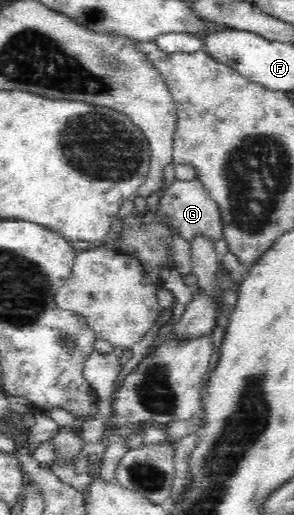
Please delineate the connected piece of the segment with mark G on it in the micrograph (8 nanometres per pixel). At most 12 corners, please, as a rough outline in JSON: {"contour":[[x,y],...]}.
{"contour":[[198,179],[162,190],[159,212],[189,244],[223,238],[220,209]]}

